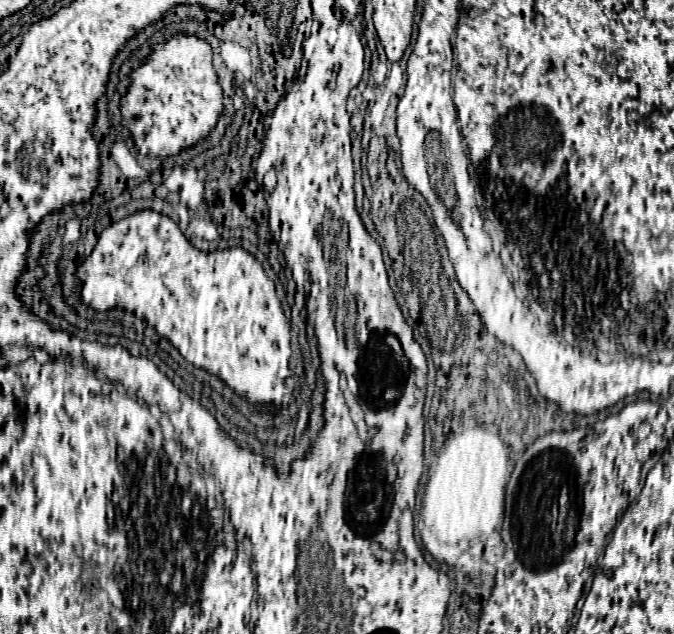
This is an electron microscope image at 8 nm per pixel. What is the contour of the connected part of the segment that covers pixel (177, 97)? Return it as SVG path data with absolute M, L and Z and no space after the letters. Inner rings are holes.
M179 34L163 44L157 44L149 60L131 74L131 86L125 98L121 100L121 110L123 110L123 124L131 132L133 142L141 154L155 154L161 158L173 156L183 148L201 142L217 124L223 112L223 92L221 86L217 84L211 58L213 54L209 42L199 40L195 36Z

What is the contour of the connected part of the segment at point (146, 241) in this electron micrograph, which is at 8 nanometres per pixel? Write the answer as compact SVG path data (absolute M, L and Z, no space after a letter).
M141 210L103 230L91 256L77 268L77 276L85 304L95 310L121 306L145 318L159 334L171 340L187 362L219 376L245 400L253 404L273 402L277 406L291 402L285 386L285 378L291 374L291 328L275 294L275 284L267 278L263 266L243 248L199 252L185 242L185 236L171 218L153 210Z

